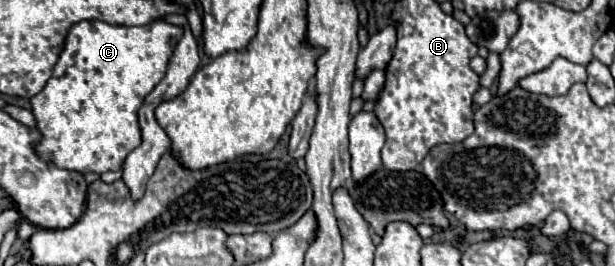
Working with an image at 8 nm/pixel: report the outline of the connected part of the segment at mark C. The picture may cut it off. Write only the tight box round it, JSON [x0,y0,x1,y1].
[31,20,181,174]

